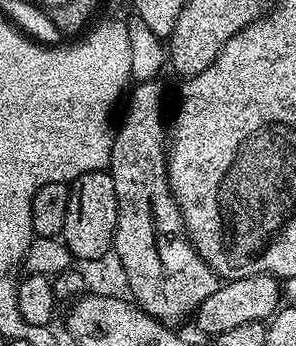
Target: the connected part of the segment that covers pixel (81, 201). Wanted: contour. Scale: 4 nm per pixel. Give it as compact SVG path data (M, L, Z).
M110 171L86 172L70 181L67 194L68 209L65 210L65 224L61 239L76 261L82 262L101 258L101 254L112 251L117 230L119 199L113 190Z

